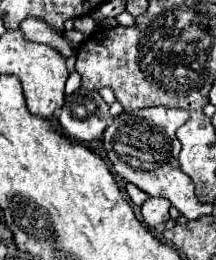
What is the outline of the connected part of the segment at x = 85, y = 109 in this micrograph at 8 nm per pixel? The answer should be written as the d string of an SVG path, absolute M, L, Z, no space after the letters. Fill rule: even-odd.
M77 90L65 96L59 124L63 132L79 142L91 142L103 136L109 120L109 106L99 92Z

